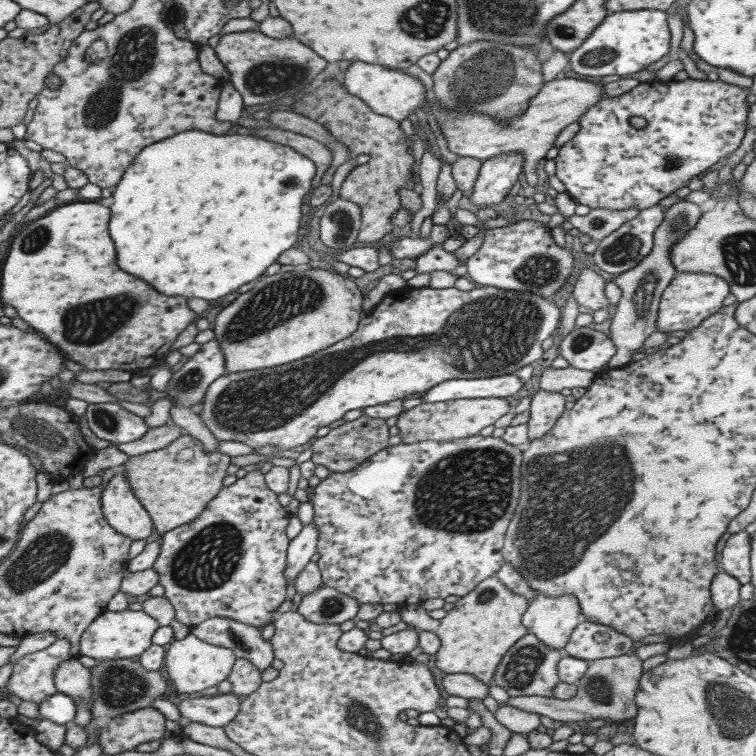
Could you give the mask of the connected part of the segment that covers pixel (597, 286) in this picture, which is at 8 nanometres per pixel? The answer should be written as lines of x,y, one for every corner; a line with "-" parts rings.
583,269
577,276
573,289
572,297
579,306
589,308
589,310
599,310
606,308
610,302
604,295
605,281
591,269

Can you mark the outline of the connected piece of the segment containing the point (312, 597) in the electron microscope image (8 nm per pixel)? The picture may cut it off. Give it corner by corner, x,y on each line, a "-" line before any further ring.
321,582
317,589
299,600
296,612
307,622
339,625
345,620
354,619
358,606
353,598
343,596
343,593

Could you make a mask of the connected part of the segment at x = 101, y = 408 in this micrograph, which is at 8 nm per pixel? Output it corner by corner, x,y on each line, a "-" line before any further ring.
87,403
84,416
89,430
97,438
115,445
133,442
148,431
141,416
123,409
117,403

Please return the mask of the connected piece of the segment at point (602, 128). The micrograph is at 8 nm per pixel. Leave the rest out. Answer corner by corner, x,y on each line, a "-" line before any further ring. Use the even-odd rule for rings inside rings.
687,77
685,80
672,80
671,82
651,82
639,83
629,91
618,96
609,96
606,93
602,94
599,102
596,102
591,108
588,108
582,116
576,121
579,125
578,132
562,146
558,148
558,153
554,156
555,172
554,175
561,181
565,192
575,200
576,204
583,204
590,209
608,208
609,210
625,210
626,208
636,208
643,210
651,206
655,206
661,198
675,192
677,188
687,186
687,182
697,174
705,172
707,168
711,168
719,158
726,158
738,146
739,142
745,134
745,124
747,119
747,111
749,103
746,101
747,95
750,93
750,88
735,86
720,81
695,80
-
631,117
641,117
645,120
645,127
640,130
635,130
629,125

